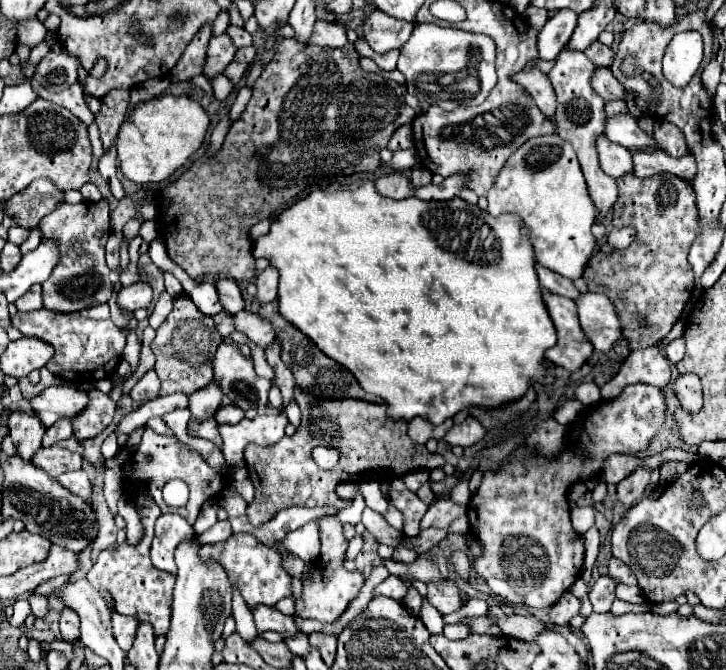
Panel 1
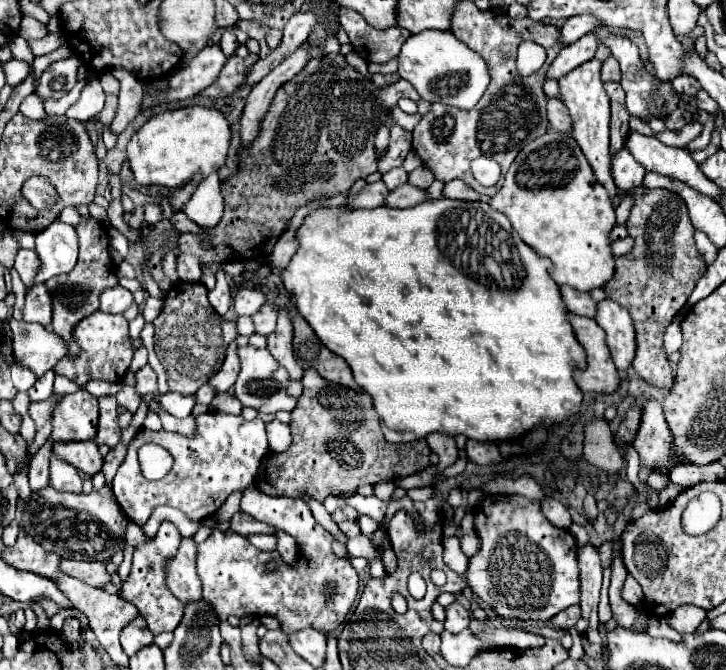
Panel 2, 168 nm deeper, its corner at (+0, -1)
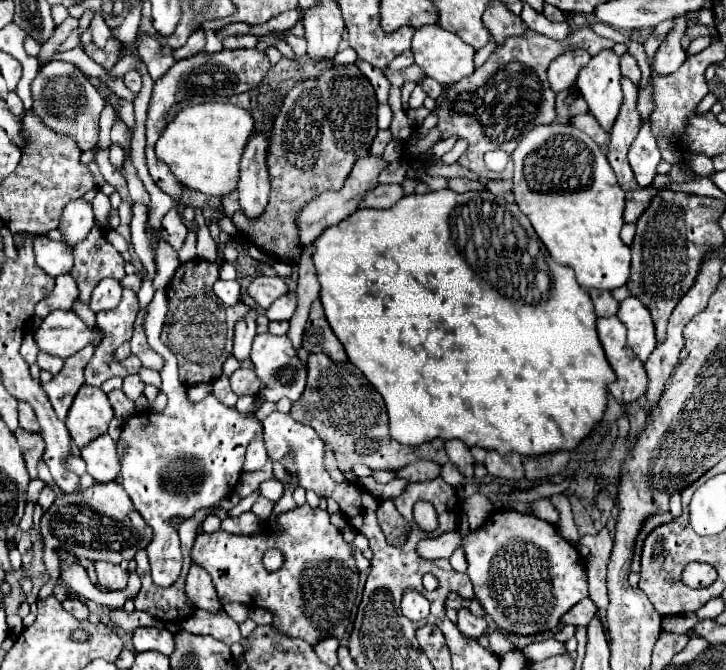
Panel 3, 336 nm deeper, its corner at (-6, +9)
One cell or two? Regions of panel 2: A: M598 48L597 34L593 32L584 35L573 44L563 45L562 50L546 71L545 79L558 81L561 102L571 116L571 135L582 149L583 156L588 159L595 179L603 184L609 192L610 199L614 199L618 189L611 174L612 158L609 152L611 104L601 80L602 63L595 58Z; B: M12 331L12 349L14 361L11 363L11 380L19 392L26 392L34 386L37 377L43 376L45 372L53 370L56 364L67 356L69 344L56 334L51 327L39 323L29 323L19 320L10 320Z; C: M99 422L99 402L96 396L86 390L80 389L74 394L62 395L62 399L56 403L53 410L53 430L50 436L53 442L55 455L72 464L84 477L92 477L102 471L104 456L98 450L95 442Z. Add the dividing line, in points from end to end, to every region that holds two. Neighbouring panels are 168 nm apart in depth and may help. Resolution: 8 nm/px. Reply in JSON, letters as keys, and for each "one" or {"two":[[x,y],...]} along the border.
{"A":{"two":[[594,57],[581,63],[557,80]]},"B":{"two":[[14,359],[28,368],[36,377]]},"C":{"two":[[94,441],[89,439],[84,441],[57,441],[53,443]]}}

